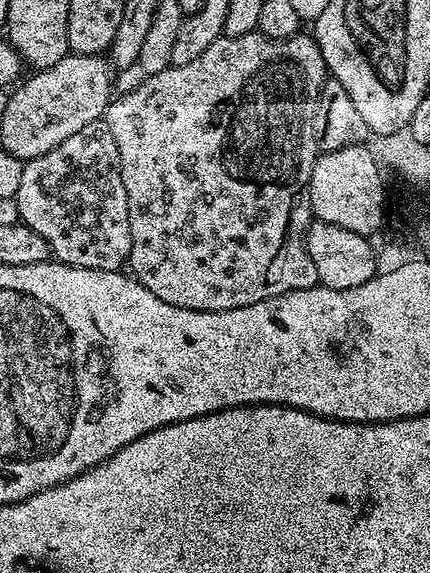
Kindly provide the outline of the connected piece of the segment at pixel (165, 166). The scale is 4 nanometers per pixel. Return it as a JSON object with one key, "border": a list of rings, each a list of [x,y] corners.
{"border":[[[255,32],[235,38],[217,38],[196,60],[179,66],[170,65],[164,72],[151,74],[136,88],[136,92],[119,94],[107,106],[104,120],[116,139],[116,152],[120,152],[120,172],[124,180],[124,192],[128,192],[128,224],[132,228],[132,252],[128,270],[148,292],[160,296],[176,308],[189,310],[235,310],[272,296],[280,296],[297,290],[307,290],[319,285],[316,264],[306,251],[307,219],[290,218],[298,197],[303,197],[309,187],[312,168],[320,153],[316,129],[316,107],[320,102],[322,86],[328,71],[318,42],[309,33],[299,32],[291,38],[269,38]]]}

